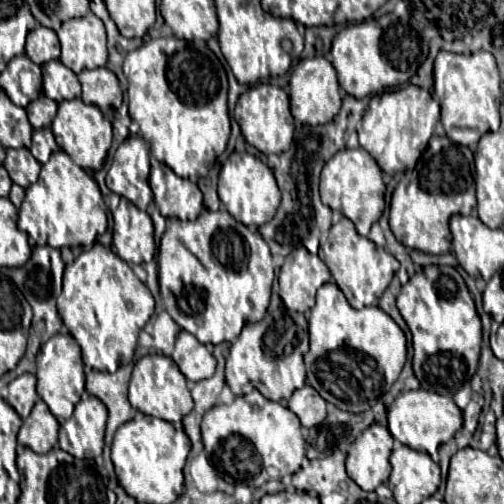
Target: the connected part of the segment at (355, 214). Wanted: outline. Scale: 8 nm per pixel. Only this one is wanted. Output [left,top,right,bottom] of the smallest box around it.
[320,147,386,237]

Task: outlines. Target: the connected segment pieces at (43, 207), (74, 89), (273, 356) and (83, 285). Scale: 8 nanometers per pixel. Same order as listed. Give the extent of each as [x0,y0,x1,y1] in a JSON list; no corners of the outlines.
[[17,151,108,249],[42,61,82,103],[226,313,308,401],[58,243,154,373]]

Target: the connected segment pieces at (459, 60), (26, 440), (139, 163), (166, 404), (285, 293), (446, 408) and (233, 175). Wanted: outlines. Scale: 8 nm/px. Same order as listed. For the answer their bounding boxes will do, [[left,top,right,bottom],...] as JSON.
[[434,51,500,143],[18,399,58,453],[106,135,153,209],[128,355,194,423],[278,247,331,313],[388,389,462,455],[218,153,280,225]]

